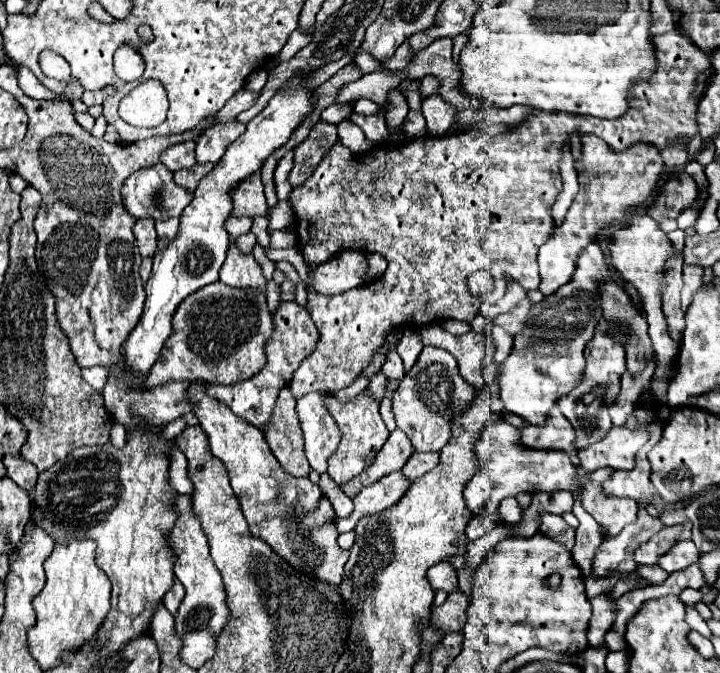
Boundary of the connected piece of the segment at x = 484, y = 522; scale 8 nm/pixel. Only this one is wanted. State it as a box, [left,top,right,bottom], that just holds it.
[465,516,495,542]

